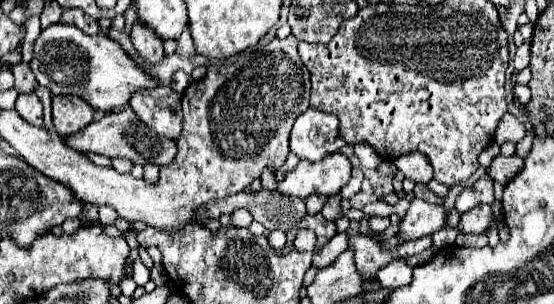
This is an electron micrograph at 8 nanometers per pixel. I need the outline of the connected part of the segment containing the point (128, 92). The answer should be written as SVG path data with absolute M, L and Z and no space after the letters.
M62 22L52 24L40 32L34 44L30 68L38 84L46 86L52 94L80 96L94 110L102 112L112 112L126 106L134 90L156 86L156 80L146 76L112 38L102 34L88 36L82 30Z

